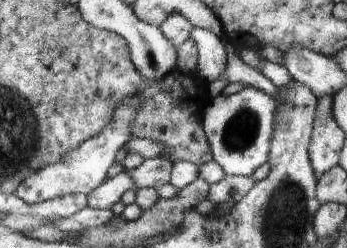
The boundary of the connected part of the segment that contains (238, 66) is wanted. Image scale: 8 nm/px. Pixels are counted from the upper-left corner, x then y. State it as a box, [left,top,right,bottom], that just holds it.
[222,46,278,101]

